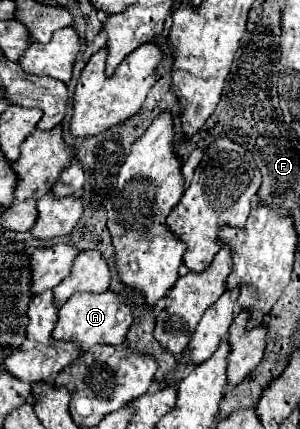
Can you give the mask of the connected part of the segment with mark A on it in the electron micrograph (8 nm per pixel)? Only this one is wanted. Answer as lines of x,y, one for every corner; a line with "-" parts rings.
113,291
105,293
75,293
65,305
59,309
59,319
53,329
55,341
71,341
79,347
79,351
87,351
93,345
121,345
131,327
133,315
127,295
117,295

